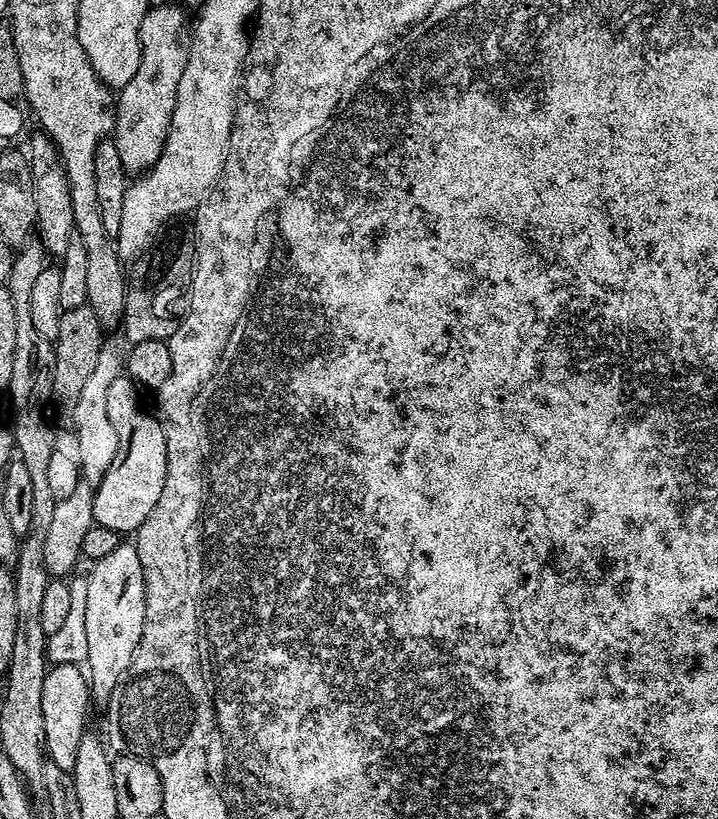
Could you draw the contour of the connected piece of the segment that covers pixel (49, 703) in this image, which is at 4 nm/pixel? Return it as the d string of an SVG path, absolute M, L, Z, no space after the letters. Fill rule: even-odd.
M53 664L44 673L42 682L42 726L44 727L44 751L47 759L54 766L62 766L62 770L71 772L74 758L78 758L78 742L82 742L82 734L86 730L86 714L90 705L90 685L87 675L75 664Z

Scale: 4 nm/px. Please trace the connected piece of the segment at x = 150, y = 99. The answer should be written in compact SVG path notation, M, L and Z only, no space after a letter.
M176 4L149 7L139 27L139 64L137 73L119 91L116 98L116 118L112 139L118 148L120 164L130 174L140 174L152 168L164 153L164 139L174 114L178 82L186 71L190 16Z

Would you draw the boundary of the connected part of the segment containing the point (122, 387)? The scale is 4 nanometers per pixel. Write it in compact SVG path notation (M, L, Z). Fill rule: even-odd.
M122 374L110 385L106 398L106 414L114 426L120 441L118 442L118 454L114 454L114 462L110 462L110 470L102 478L100 484L95 485L92 498L95 523L106 526L106 530L114 530L121 534L135 533L136 529L150 518L150 510L158 506L158 498L162 498L162 486L166 482L166 438L159 419L140 409L141 389L136 381L128 375Z

